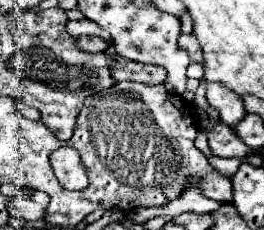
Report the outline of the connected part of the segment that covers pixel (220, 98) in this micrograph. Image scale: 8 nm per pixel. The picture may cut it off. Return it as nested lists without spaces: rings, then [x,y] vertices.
[[[207,82],[207,100],[219,112],[221,122],[229,124],[231,128],[235,128],[239,120],[243,120],[243,114],[247,114],[243,100],[223,84]]]

